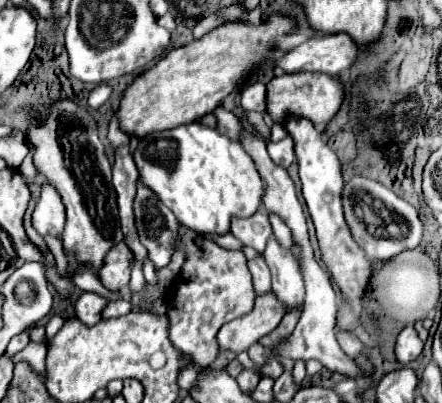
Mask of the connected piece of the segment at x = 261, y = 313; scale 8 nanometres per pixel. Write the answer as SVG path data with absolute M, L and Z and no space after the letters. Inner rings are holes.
M273 293L259 295L255 299L255 307L245 317L233 319L221 327L217 341L219 349L241 353L247 351L259 337L271 333L283 319L283 305L275 299Z

